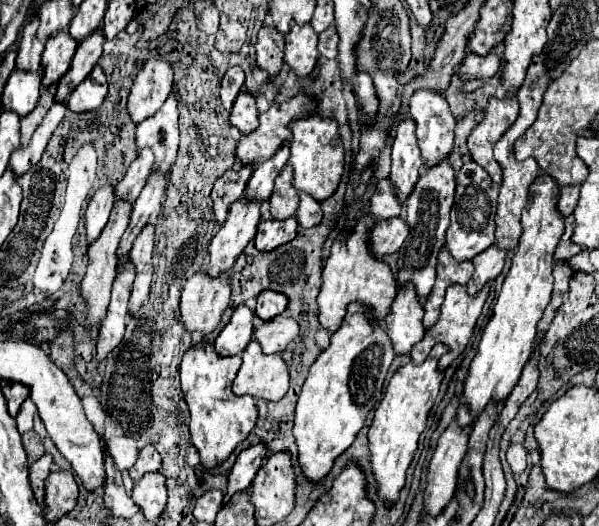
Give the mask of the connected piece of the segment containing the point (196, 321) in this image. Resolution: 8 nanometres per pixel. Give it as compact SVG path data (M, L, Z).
M205 269L197 271L187 279L181 293L181 319L189 331L211 333L219 321L223 311L227 309L231 299L231 275L217 275L217 279L209 279Z

